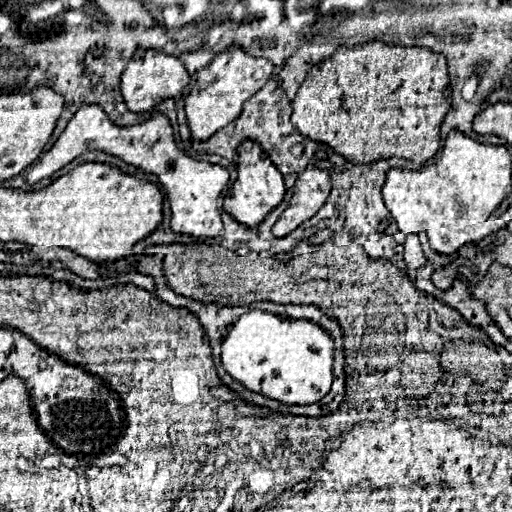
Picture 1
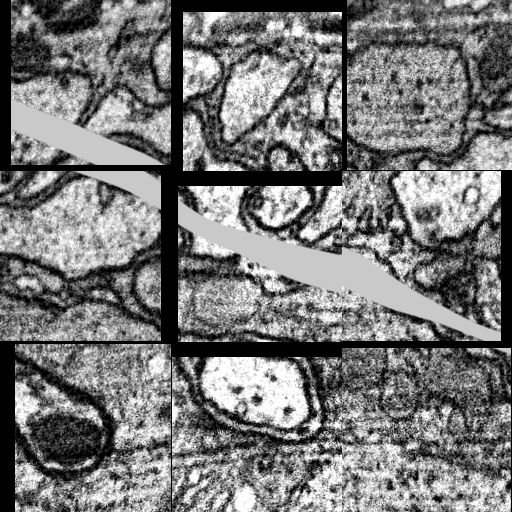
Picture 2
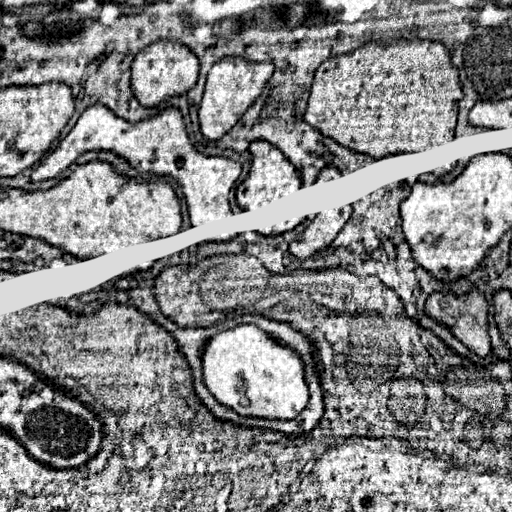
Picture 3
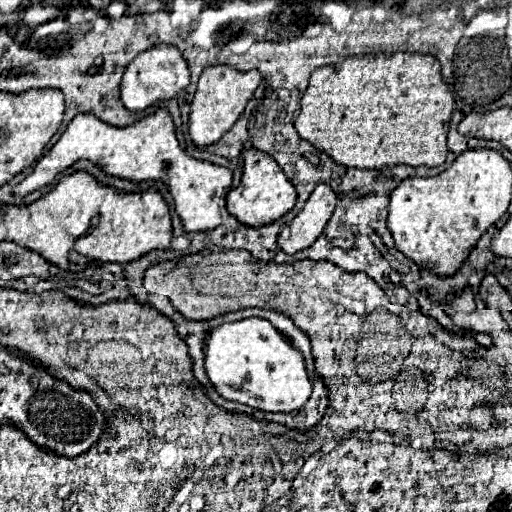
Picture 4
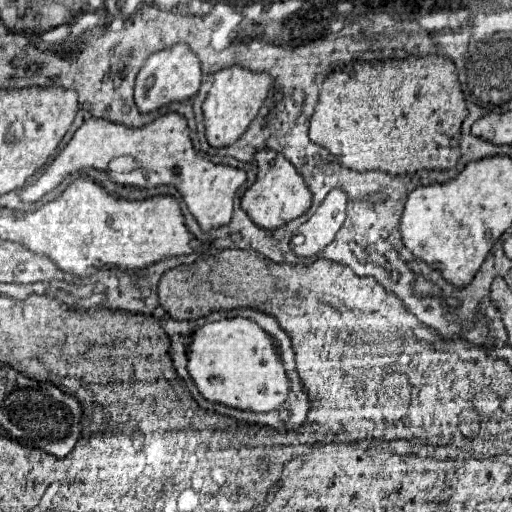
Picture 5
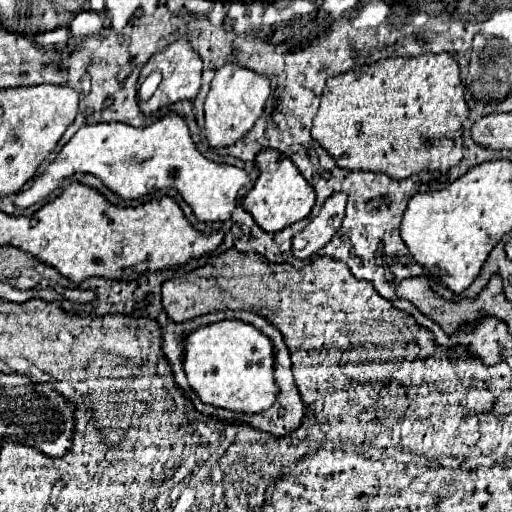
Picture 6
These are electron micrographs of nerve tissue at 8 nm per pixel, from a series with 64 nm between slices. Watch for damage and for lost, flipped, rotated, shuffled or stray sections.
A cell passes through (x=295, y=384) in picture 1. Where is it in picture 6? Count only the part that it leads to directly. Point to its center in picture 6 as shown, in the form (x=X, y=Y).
(x=231, y=365)

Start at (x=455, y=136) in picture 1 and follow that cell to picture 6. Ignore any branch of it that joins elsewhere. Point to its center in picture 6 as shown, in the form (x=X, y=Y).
(x=452, y=231)

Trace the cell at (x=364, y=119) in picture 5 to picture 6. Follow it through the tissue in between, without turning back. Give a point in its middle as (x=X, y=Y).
(x=404, y=116)

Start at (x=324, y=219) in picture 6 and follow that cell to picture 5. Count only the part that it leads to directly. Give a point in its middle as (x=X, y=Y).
(x=318, y=232)

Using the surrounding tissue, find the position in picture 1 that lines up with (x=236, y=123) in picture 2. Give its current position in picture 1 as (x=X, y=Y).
(x=205, y=125)

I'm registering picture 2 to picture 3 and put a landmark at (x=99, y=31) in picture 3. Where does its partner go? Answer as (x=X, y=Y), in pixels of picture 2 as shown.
(x=118, y=19)

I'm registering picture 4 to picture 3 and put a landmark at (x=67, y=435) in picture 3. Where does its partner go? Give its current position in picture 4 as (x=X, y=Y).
(x=75, y=422)

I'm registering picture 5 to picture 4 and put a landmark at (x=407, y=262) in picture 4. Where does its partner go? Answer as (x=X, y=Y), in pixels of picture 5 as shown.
(x=419, y=263)

